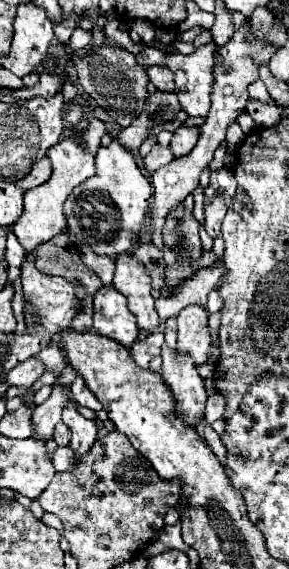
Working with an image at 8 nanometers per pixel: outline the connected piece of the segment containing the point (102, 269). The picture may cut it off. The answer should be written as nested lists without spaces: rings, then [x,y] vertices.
[[[78,245],[80,253],[82,253],[82,261],[88,269],[92,269],[100,281],[104,285],[112,285],[115,271],[115,263],[110,257],[98,257],[94,253],[90,253],[90,249],[86,249],[86,245]]]

